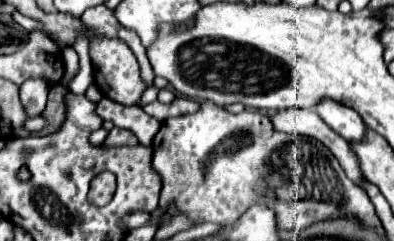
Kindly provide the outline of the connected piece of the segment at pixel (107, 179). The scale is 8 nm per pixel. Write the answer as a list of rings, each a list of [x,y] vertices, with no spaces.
[[[104,170],[92,178],[88,200],[96,206],[104,206],[112,200],[114,192],[116,192],[116,176],[112,172]]]

